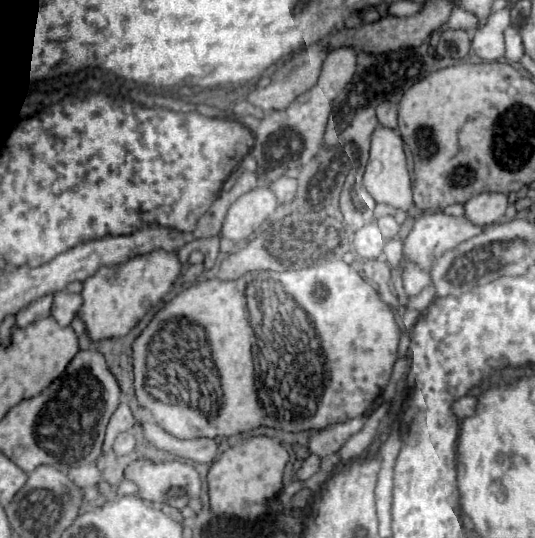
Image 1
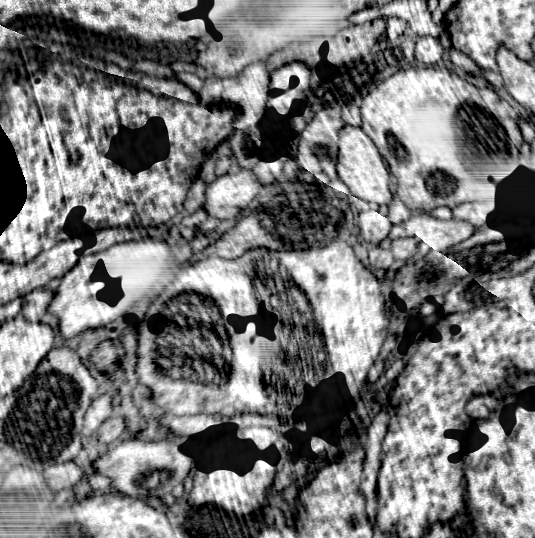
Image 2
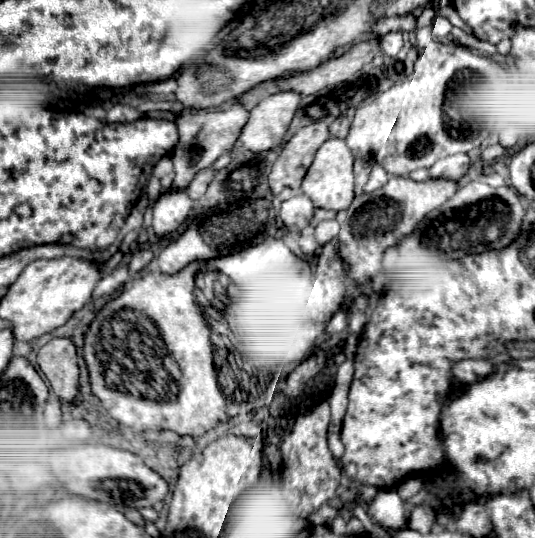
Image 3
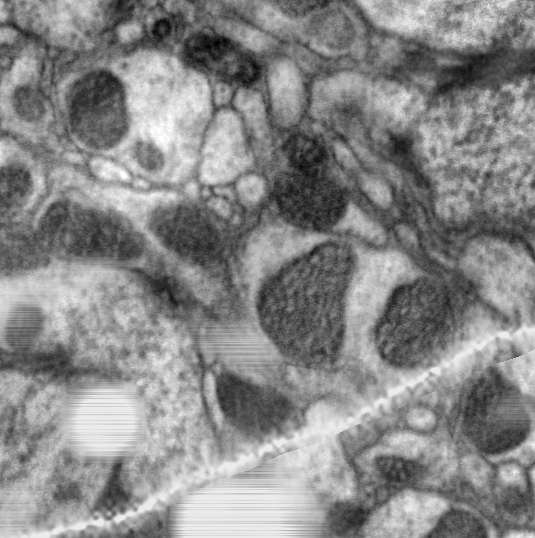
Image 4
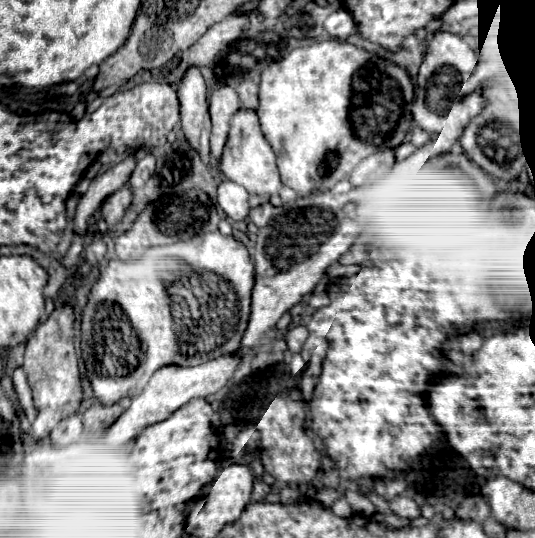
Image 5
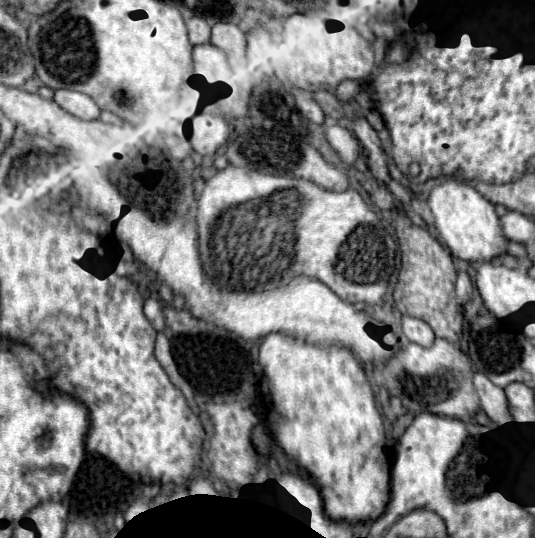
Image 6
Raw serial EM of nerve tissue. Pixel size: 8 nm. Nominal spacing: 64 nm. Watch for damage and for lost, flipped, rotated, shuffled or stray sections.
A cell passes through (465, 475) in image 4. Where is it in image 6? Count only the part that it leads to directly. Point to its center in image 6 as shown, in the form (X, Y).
(494, 405)

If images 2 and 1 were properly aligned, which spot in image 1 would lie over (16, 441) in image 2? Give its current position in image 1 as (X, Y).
(40, 443)

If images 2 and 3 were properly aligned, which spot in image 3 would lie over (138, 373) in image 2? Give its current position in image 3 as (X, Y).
(84, 381)

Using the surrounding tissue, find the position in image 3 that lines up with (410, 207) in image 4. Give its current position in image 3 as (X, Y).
(136, 237)

